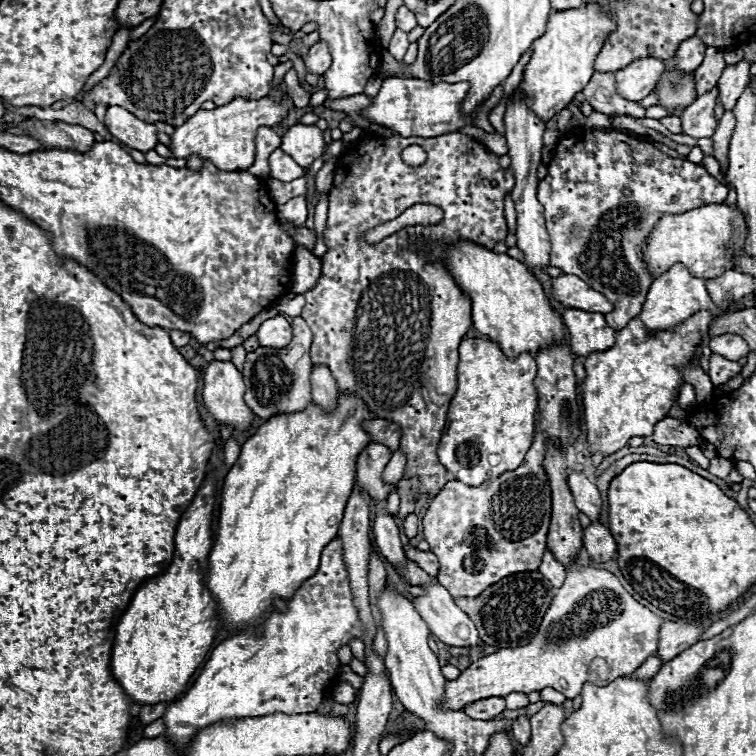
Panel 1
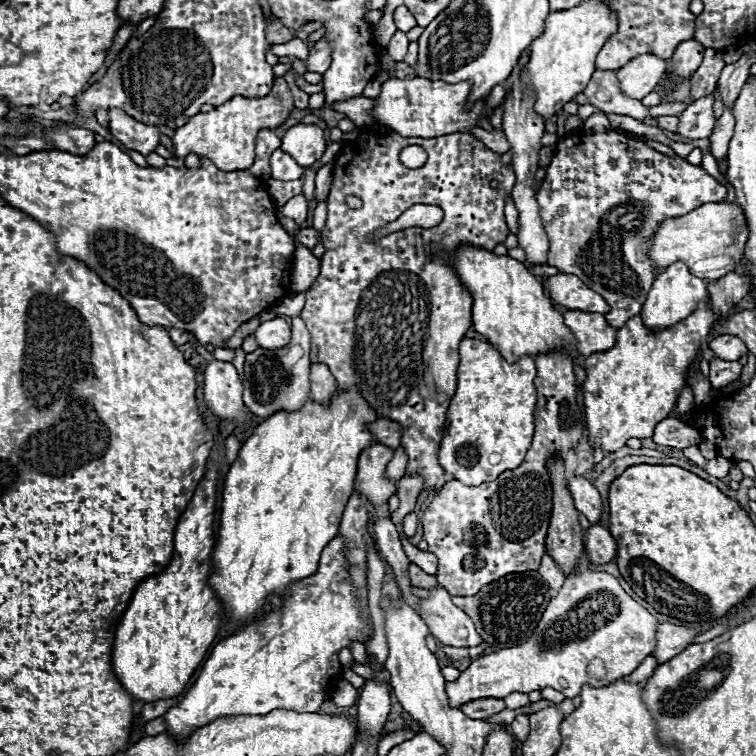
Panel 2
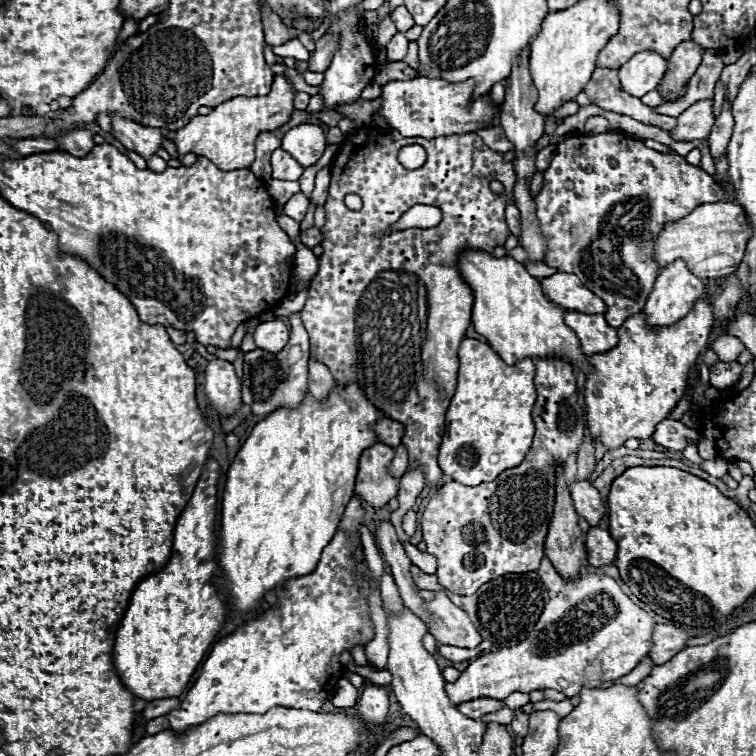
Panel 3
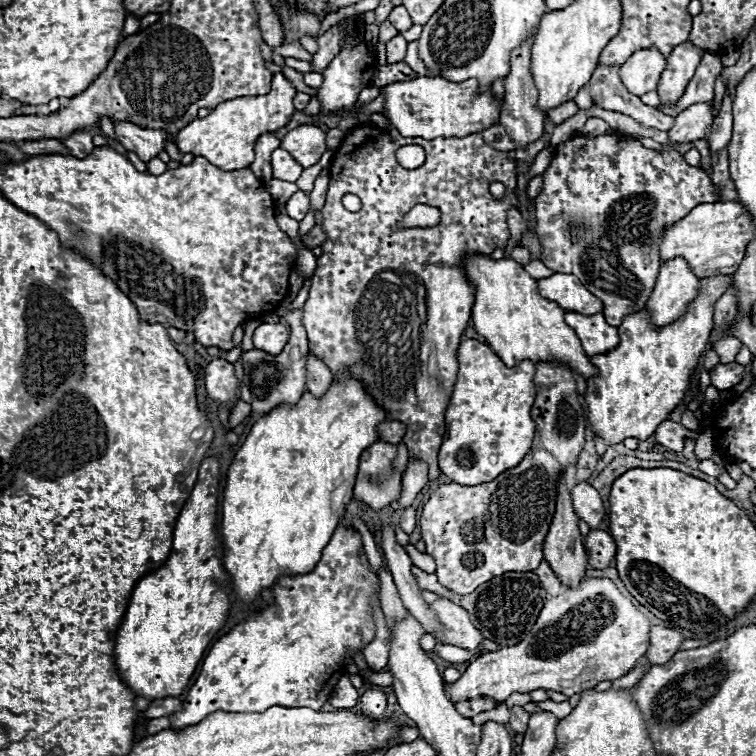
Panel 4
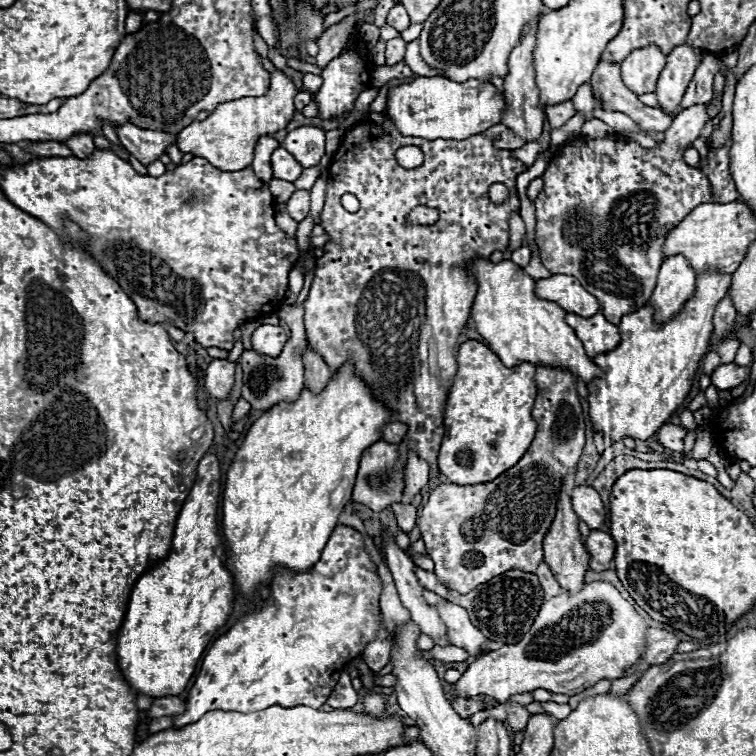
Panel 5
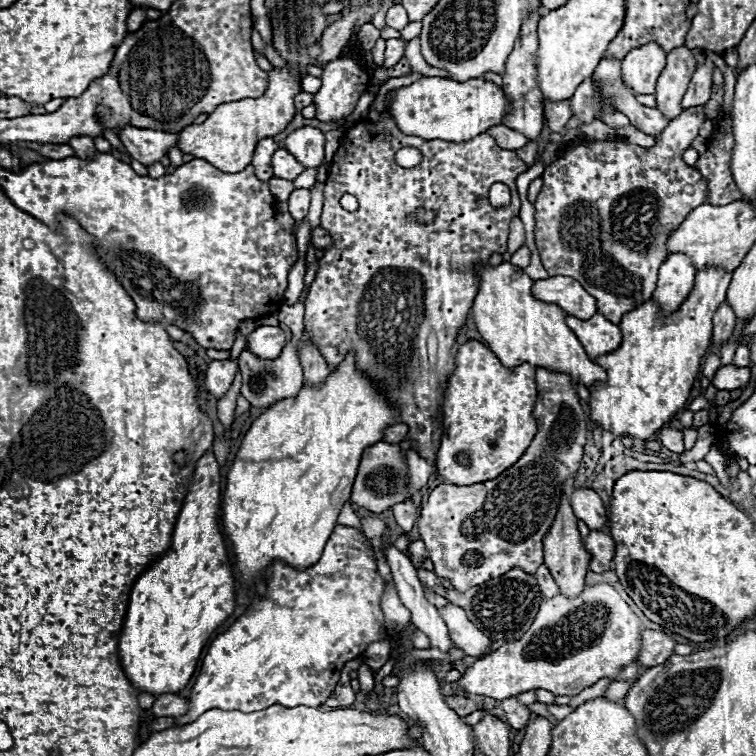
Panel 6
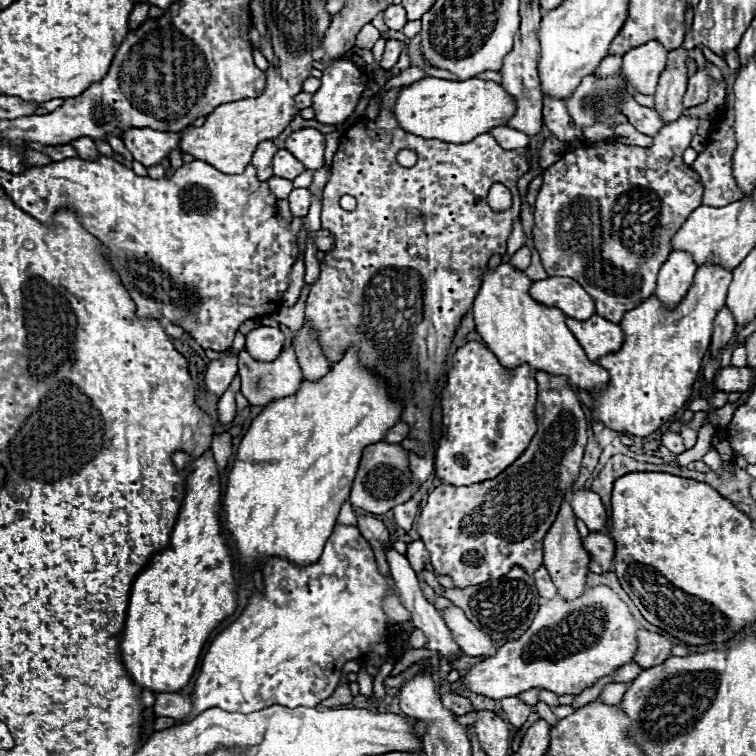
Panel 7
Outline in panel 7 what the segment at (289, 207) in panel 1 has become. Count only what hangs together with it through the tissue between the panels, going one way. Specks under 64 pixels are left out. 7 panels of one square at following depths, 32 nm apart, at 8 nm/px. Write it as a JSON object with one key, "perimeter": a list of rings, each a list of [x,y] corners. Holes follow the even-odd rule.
{"perimeter":[[[294,188],[288,196],[288,202],[290,202],[290,210],[292,210],[292,216],[306,216],[308,214],[308,208],[310,208],[310,202],[312,202],[312,194],[308,192],[308,188]]]}

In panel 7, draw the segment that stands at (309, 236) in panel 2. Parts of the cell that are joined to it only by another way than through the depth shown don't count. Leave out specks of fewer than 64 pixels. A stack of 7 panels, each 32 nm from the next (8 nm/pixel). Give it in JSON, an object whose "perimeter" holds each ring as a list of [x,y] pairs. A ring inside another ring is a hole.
{"perimeter":[[[322,228],[320,232],[316,232],[316,246],[322,252],[330,252],[334,248],[334,236]]]}

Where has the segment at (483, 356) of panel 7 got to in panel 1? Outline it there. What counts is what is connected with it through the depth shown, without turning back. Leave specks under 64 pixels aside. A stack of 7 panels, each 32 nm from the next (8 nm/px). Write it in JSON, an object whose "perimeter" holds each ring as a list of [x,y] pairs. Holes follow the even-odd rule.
{"perimeter":[[[466,338],[460,344],[460,364],[458,364],[458,390],[450,402],[448,410],[448,426],[446,434],[438,446],[440,464],[446,472],[454,474],[456,480],[480,486],[482,482],[496,480],[500,472],[508,472],[518,468],[528,452],[534,438],[534,412],[538,406],[538,396],[534,388],[536,378],[536,362],[530,354],[520,354],[516,360],[508,360],[500,346],[490,340]]]}

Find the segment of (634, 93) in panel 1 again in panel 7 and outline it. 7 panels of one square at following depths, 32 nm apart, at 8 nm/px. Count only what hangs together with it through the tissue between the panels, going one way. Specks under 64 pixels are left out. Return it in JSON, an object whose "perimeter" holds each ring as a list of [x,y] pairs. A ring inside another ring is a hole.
{"perimeter":[[[648,40],[642,46],[628,50],[622,60],[622,72],[626,80],[640,92],[652,94],[658,82],[658,76],[666,68],[666,50],[658,40]]]}

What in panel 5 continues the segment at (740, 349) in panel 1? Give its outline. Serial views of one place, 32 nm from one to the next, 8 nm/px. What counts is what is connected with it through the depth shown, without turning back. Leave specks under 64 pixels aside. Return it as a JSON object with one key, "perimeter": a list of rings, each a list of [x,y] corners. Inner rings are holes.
{"perimeter":[[[728,338],[728,340],[722,340],[722,342],[716,344],[716,352],[720,354],[722,364],[728,364],[728,362],[734,360],[738,346],[740,346],[740,342],[736,338]]]}

